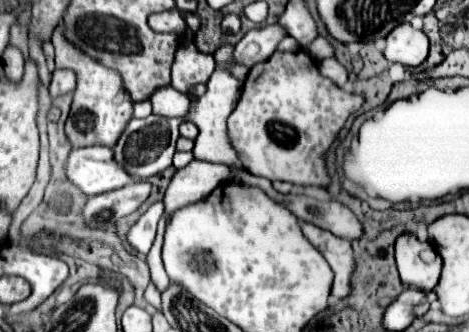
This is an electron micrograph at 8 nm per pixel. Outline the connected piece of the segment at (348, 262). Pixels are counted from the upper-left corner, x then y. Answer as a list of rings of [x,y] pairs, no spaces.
[[[301,224],[303,234],[307,236],[307,240],[325,256],[325,260],[329,262],[329,266],[335,272],[335,282],[333,282],[333,290],[331,294],[335,298],[347,298],[351,296],[353,288],[351,288],[351,278],[355,274],[357,268],[357,260],[351,248],[351,242],[339,236],[333,236],[327,230],[321,230],[313,224]]]

